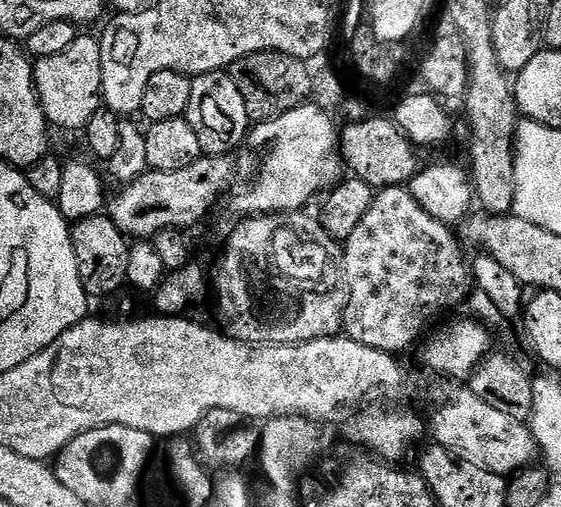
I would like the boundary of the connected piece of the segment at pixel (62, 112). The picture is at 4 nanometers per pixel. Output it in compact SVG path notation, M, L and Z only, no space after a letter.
M76 36L64 54L45 56L34 63L35 87L39 103L52 127L82 131L101 108L103 81L101 80L101 48L99 38Z

